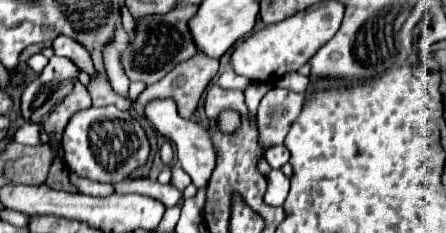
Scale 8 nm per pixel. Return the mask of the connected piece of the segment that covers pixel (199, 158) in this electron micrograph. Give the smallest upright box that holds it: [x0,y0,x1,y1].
[146,101,216,189]

